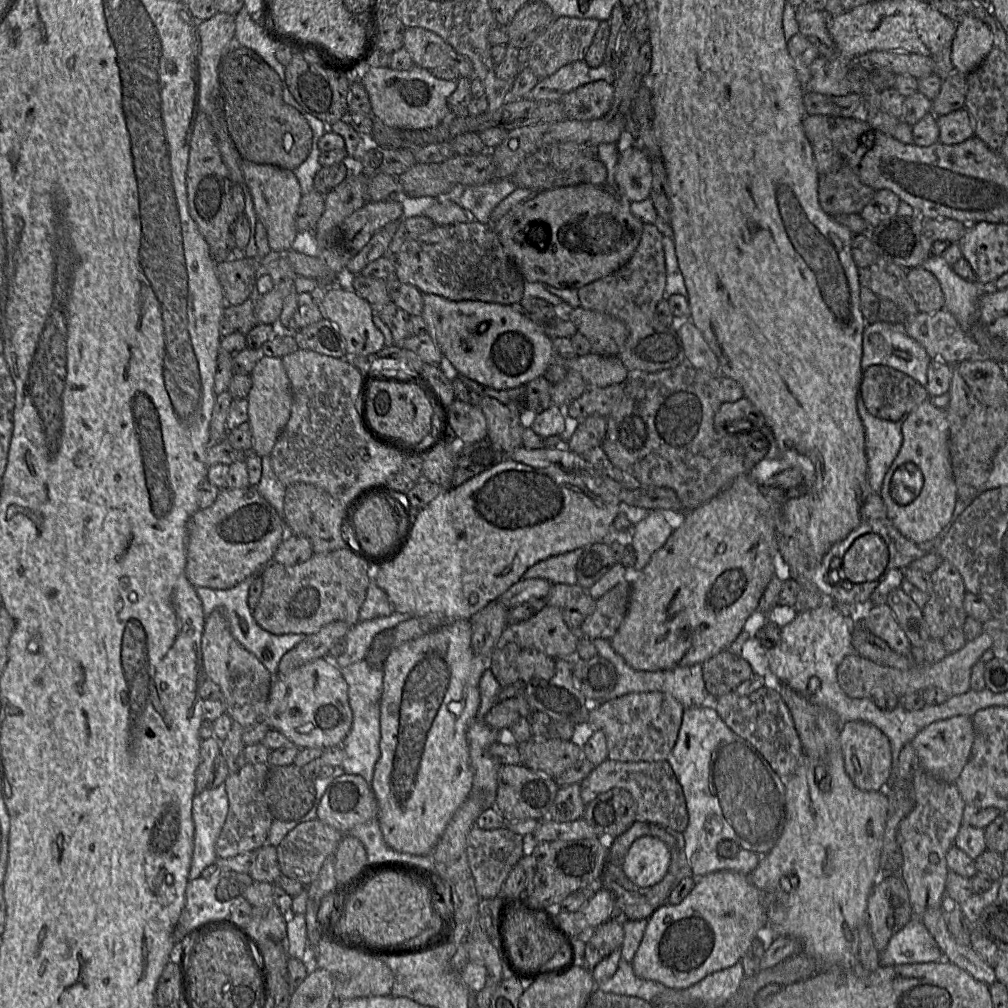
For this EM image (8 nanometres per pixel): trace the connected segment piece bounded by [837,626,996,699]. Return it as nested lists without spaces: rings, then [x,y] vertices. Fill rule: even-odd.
[[[985,626],[977,638],[967,641],[959,651],[948,653],[945,658],[934,664],[915,664],[908,670],[901,670],[878,664],[858,653],[847,655],[837,668],[838,684],[850,698],[872,698],[875,693],[893,692],[899,698],[913,692],[923,692],[935,687],[941,689],[948,697],[961,695],[970,690],[971,670],[981,659],[983,653],[992,648],[994,626]]]

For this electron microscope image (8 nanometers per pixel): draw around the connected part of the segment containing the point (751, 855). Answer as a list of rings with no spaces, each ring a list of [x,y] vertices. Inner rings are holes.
[[[703,706],[685,708],[676,743],[668,755],[667,760],[682,787],[686,801],[689,821],[687,828],[683,831],[683,836],[685,840],[685,854],[691,866],[693,876],[702,877],[706,874],[721,870],[729,870],[749,875],[759,864],[760,857],[767,854],[775,846],[782,834],[786,821],[785,781],[778,776],[764,756],[750,742],[738,736],[725,724],[715,709]],[[724,840],[734,841],[742,848],[735,857],[725,858],[719,855],[718,845]]]

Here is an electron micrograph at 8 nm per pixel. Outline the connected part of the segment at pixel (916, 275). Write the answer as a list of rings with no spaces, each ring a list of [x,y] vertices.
[[[922,267],[906,270],[906,289],[919,312],[933,313],[944,308],[944,295],[935,276]]]

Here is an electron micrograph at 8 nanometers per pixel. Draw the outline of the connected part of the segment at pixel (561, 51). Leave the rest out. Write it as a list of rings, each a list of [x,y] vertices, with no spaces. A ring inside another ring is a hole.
[[[564,16],[556,18],[528,48],[527,66],[540,80],[543,80],[569,63],[584,60],[599,25],[600,21],[592,18],[580,19]]]

